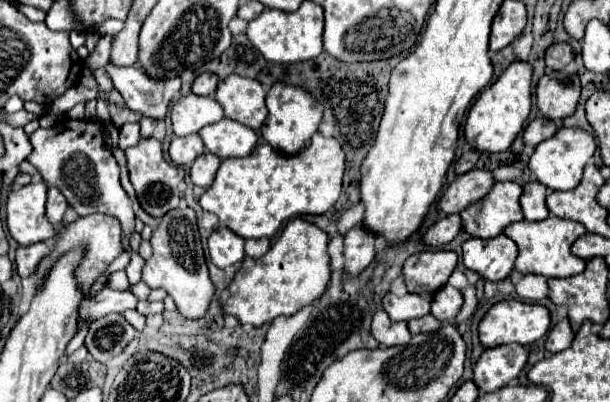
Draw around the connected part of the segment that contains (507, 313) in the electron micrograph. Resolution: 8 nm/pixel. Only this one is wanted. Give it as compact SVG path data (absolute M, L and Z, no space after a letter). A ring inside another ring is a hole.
M505 300L505 302L493 304L487 310L487 314L483 316L483 320L479 322L479 340L485 348L511 344L511 342L529 346L549 330L549 322L551 320L549 320L549 312L545 306L527 304L527 302L519 302L519 300Z

